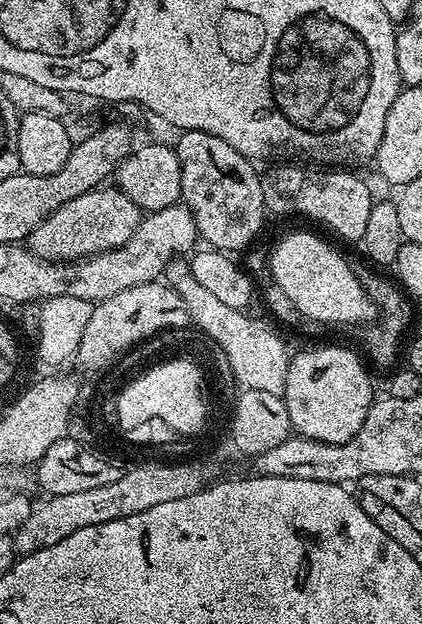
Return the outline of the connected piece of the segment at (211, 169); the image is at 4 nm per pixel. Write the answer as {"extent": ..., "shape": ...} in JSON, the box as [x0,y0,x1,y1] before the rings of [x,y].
{"extent":[177,129,268,255],"shape":[[[188,129],[177,136],[182,201],[193,211],[199,238],[207,246],[231,255],[237,254],[237,249],[248,248],[268,220],[262,178],[259,170],[254,170],[255,162],[240,155],[224,139],[208,135],[208,131]]]}

